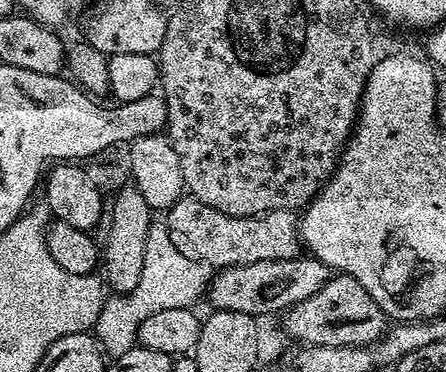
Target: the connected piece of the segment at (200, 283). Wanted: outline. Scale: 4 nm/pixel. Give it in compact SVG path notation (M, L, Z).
M155 223L148 231L138 286L130 293L110 294L102 305L101 313L107 313L107 309L155 309L158 313L192 308L195 301L199 297L201 299L210 288L212 276L212 266L182 255L181 251L174 247L166 224Z

